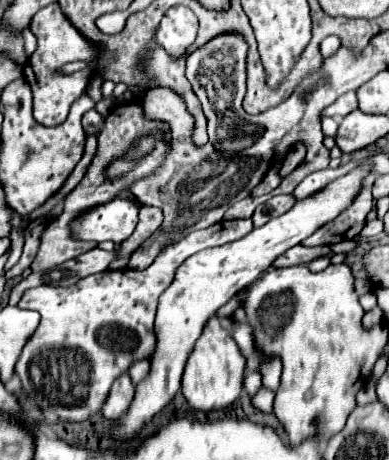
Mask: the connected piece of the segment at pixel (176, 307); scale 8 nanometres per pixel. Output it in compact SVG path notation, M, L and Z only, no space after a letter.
M353 170L347 176L339 178L337 182L331 182L325 190L321 190L321 194L315 194L305 202L297 202L289 212L269 220L261 228L251 230L241 240L223 244L219 248L201 250L189 256L177 268L173 282L159 298L157 320L155 320L157 348L151 358L151 374L137 386L133 406L125 416L119 418L119 426L113 430L113 438L117 440L133 438L143 424L147 424L157 412L161 412L171 402L171 398L181 388L185 362L197 338L201 336L207 320L215 316L217 310L225 306L241 288L245 288L249 282L259 278L267 268L271 268L271 262L279 254L283 254L295 244L301 244L309 234L321 228L321 224L337 218L337 214L341 214L341 210L345 210L345 206L349 206L349 202L353 202L353 198L357 196L363 176L365 170Z

